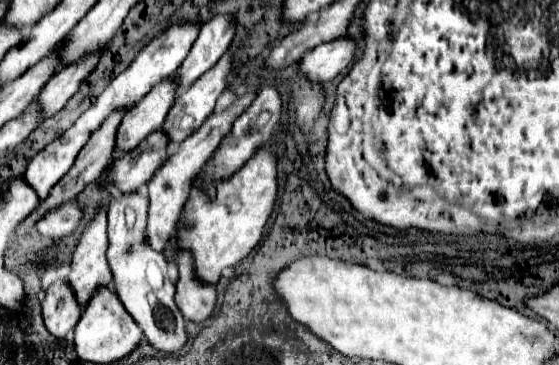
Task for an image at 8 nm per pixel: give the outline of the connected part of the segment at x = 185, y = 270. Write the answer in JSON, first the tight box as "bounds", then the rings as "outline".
{"bounds":[163,236,217,324],"outline":[[[175,236],[171,238],[171,242],[169,242],[169,246],[167,246],[167,250],[163,254],[165,254],[165,258],[169,262],[175,262],[177,268],[179,268],[175,302],[177,302],[179,310],[183,312],[183,316],[187,320],[191,320],[191,322],[197,322],[197,324],[209,320],[209,316],[215,310],[215,302],[217,302],[215,286],[201,284],[195,278],[191,254],[177,250]]]}

